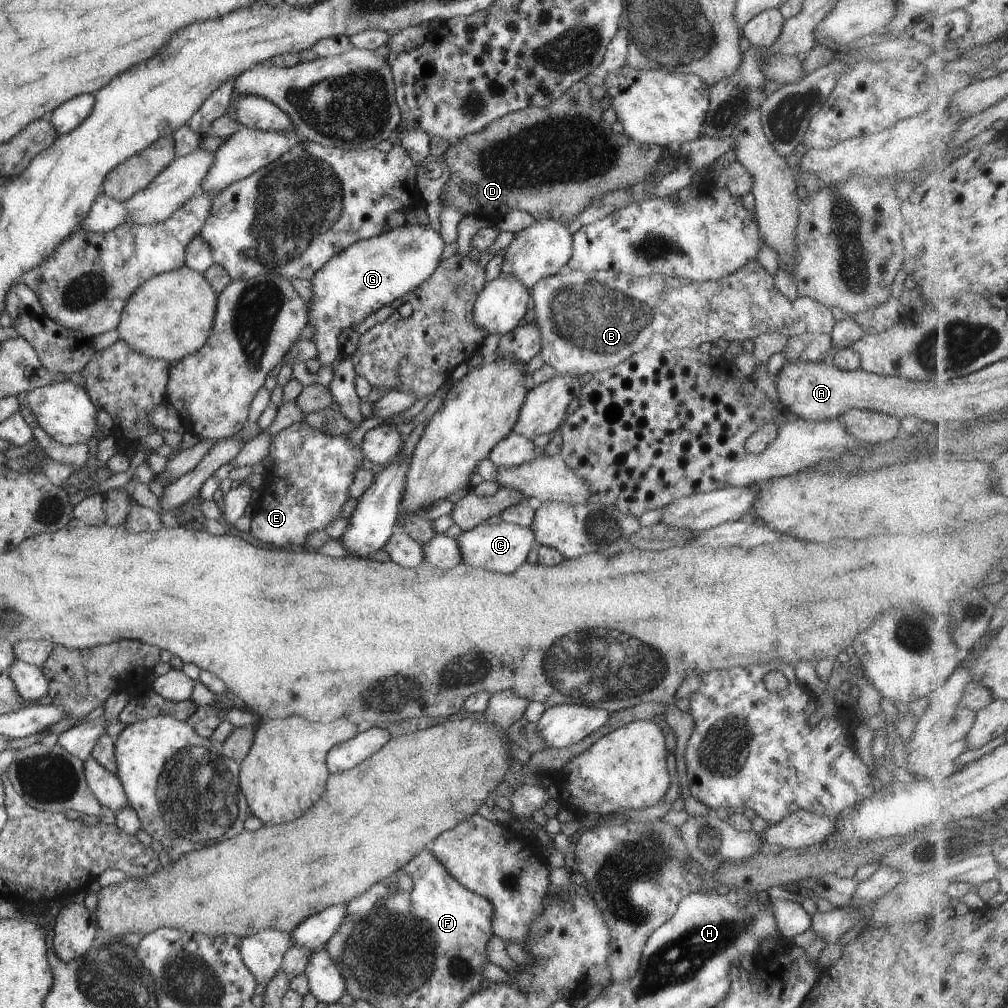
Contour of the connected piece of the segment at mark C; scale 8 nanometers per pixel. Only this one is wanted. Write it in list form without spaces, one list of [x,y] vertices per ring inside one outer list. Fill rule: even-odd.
[[[501,521],[499,524],[479,523],[467,531],[461,531],[455,540],[461,550],[461,563],[487,572],[509,574],[525,563],[531,546],[534,546],[535,536],[530,527]]]

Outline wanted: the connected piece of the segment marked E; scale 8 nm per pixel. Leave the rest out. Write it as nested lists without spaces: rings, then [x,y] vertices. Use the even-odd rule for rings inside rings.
[[[301,420],[271,435],[266,457],[273,464],[267,468],[265,474],[258,477],[257,488],[261,493],[249,515],[251,521],[248,532],[259,544],[281,549],[299,549],[313,530],[324,530],[329,522],[339,516],[341,506],[349,497],[347,492],[349,484],[353,482],[353,474],[359,469],[363,458],[361,449],[355,446],[347,435],[331,436],[311,428]]]

